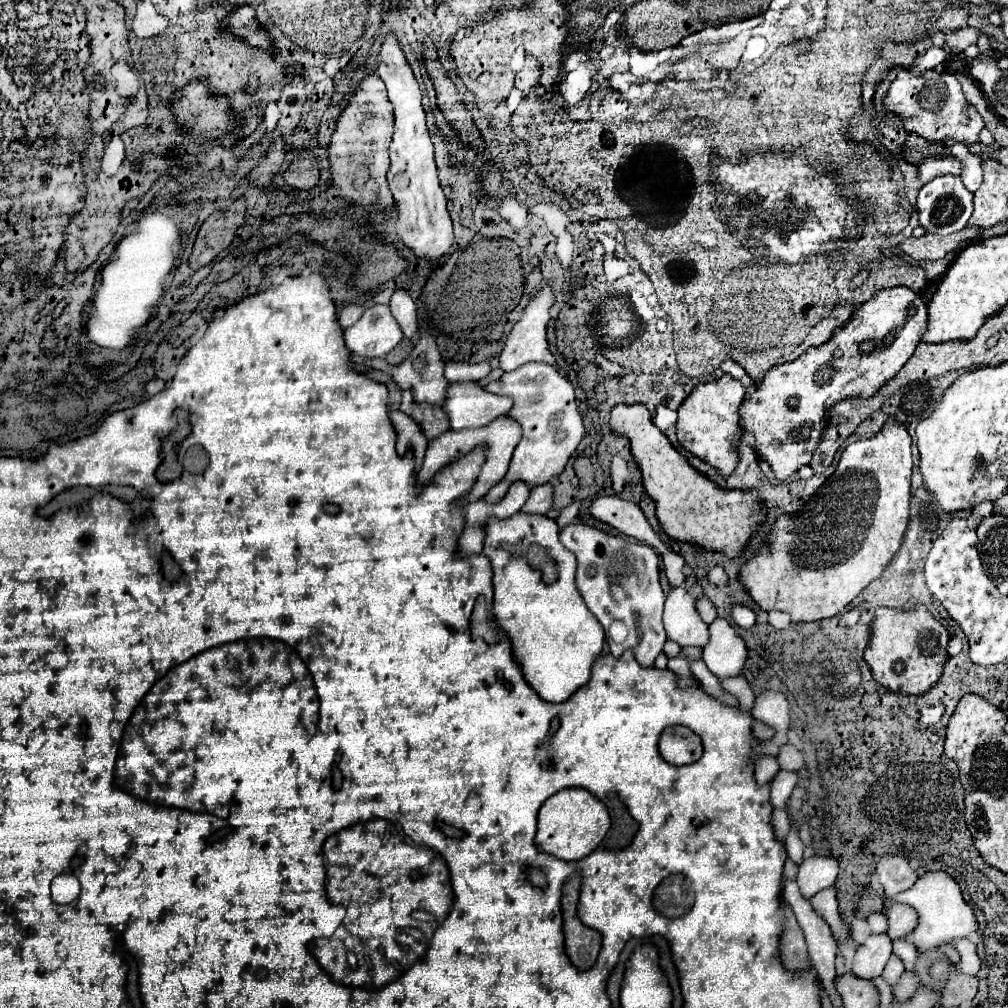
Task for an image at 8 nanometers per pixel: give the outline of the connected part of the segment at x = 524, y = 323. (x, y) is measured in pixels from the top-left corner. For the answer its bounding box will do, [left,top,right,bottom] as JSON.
[500,285,558,371]

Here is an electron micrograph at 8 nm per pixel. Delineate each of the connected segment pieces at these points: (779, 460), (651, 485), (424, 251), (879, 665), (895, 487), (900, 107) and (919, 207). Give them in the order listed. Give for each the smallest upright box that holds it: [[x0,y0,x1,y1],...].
[[720,287,928,479],[610,405,766,559],[378,33,454,265],[864,607,950,695],[740,417,912,623],[882,69,984,147],[916,175,972,235]]

